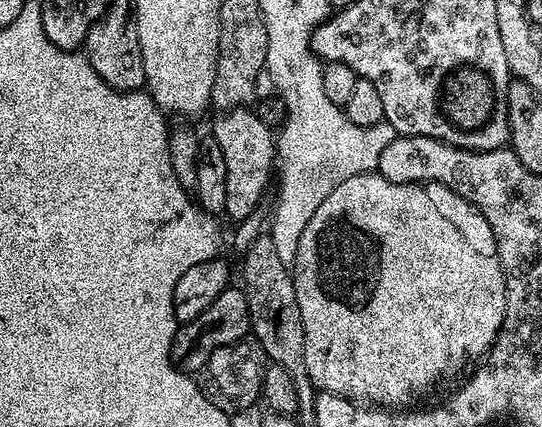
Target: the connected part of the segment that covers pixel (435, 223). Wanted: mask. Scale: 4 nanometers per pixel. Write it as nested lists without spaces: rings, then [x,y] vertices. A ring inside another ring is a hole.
[[[370,172],[356,174],[336,183],[332,192],[323,200],[323,204],[315,208],[315,216],[311,216],[307,228],[303,228],[303,236],[299,236],[299,248],[295,260],[291,263],[291,269],[295,296],[299,300],[299,312],[303,316],[305,367],[318,391],[338,394],[340,398],[347,398],[358,404],[372,404],[377,408],[409,406],[412,402],[419,401],[444,374],[457,374],[464,366],[472,367],[489,353],[506,314],[505,273],[502,272],[497,245],[493,243],[488,223],[477,220],[473,226],[481,242],[468,238],[461,231],[460,224],[453,219],[453,210],[459,209],[460,206],[463,206],[463,199],[449,186],[444,186],[442,182],[424,184],[392,182],[379,172]]]

